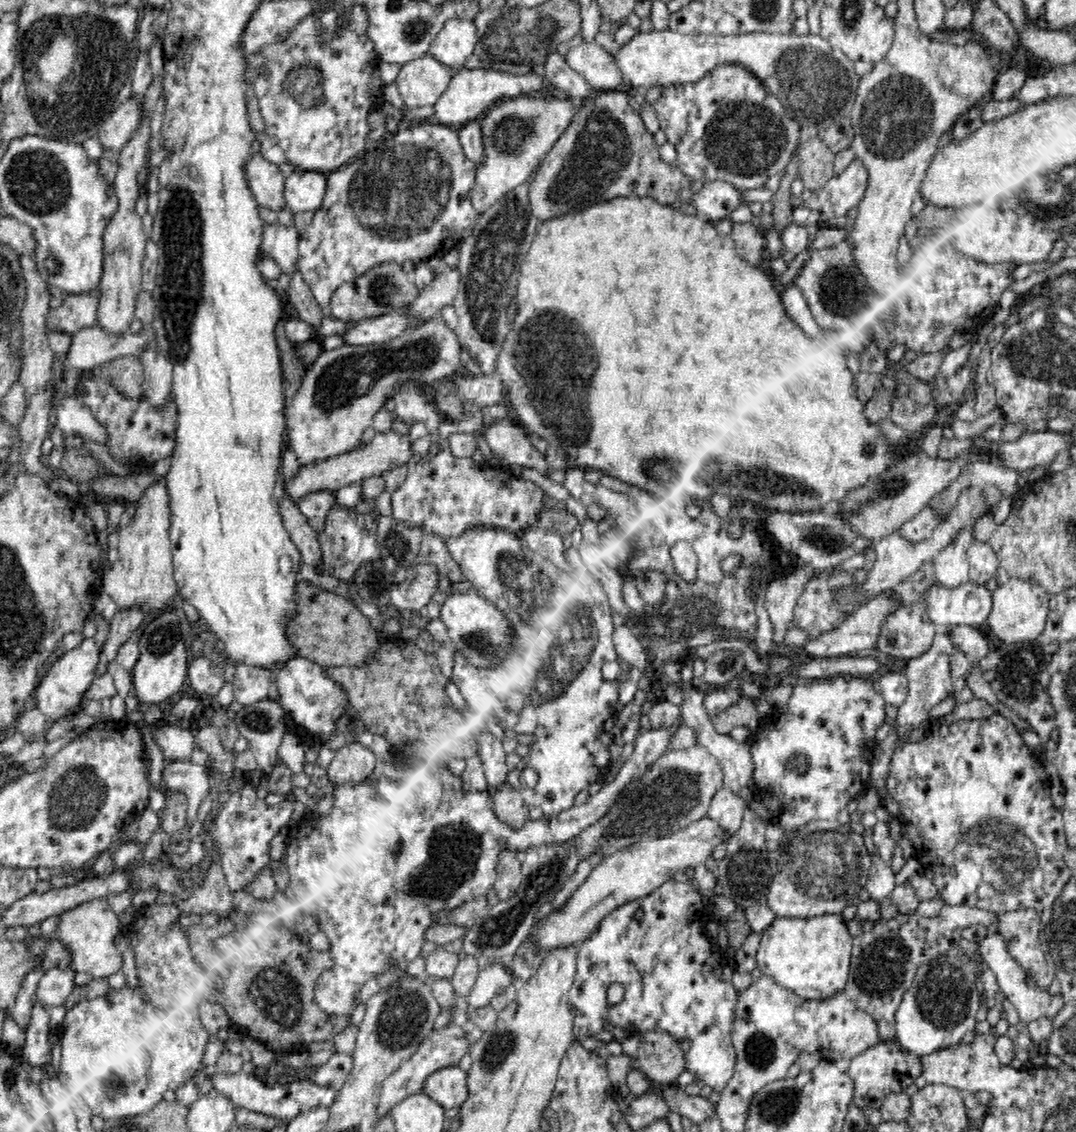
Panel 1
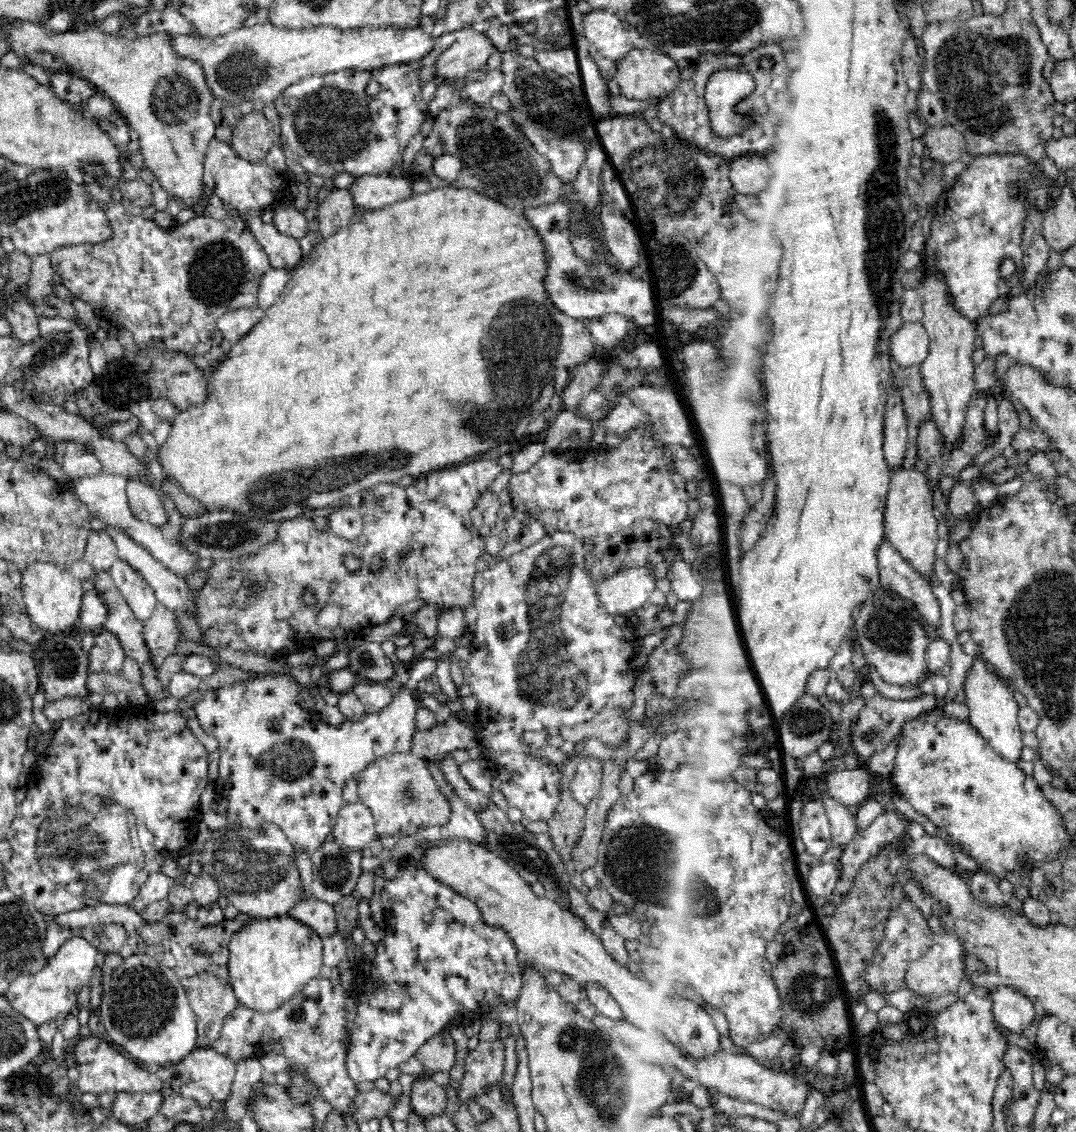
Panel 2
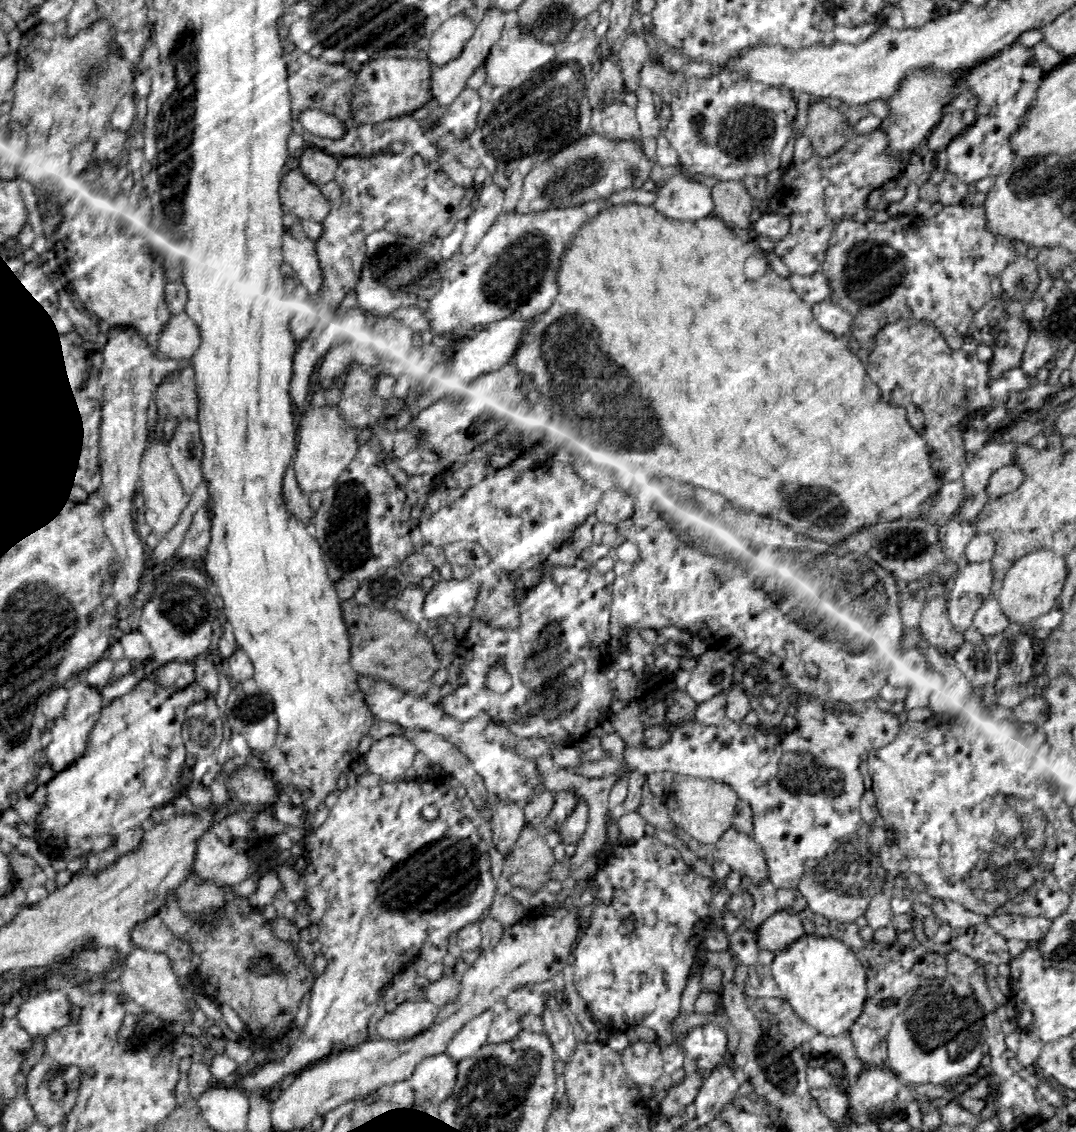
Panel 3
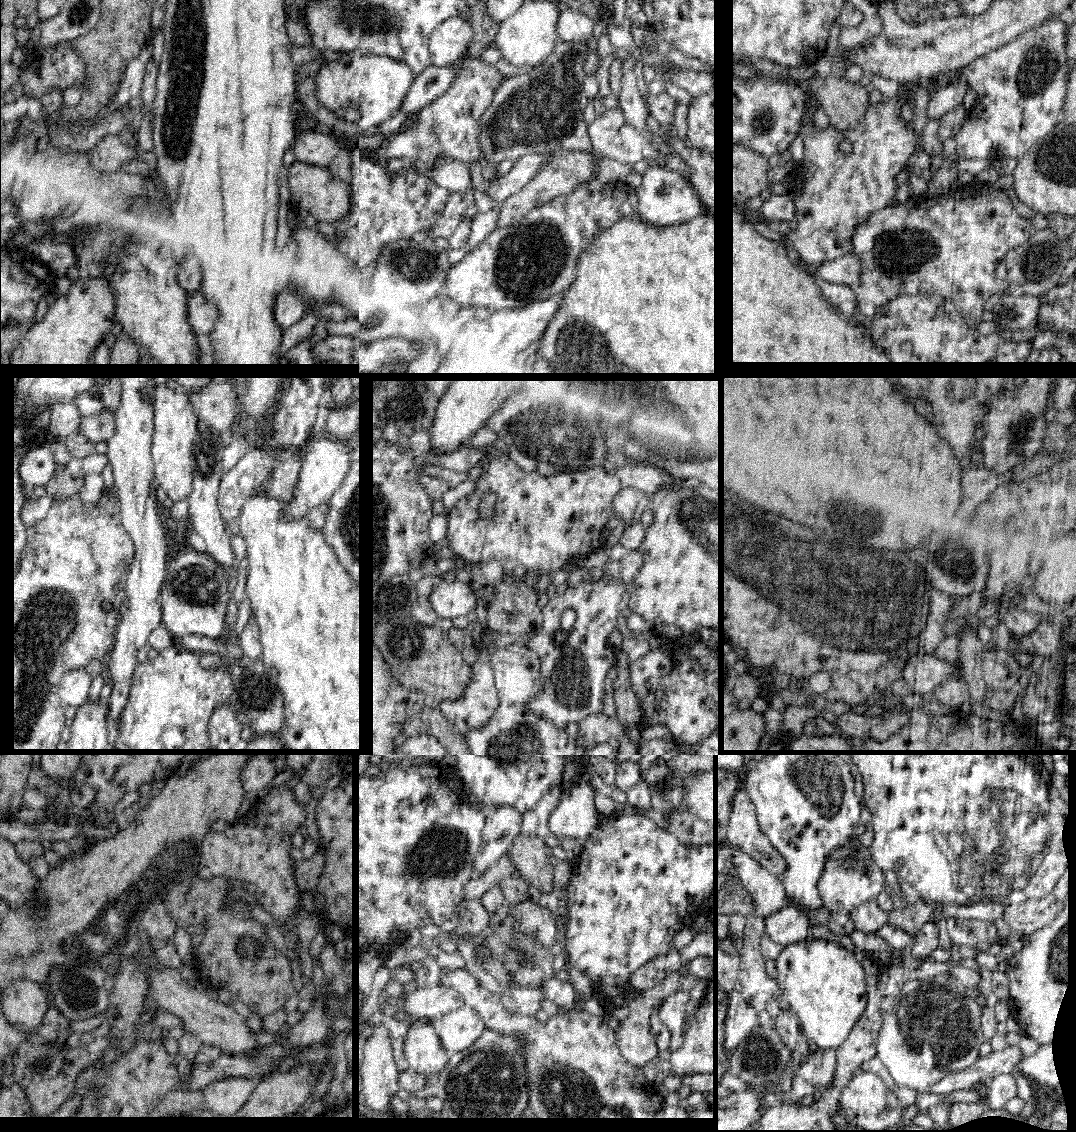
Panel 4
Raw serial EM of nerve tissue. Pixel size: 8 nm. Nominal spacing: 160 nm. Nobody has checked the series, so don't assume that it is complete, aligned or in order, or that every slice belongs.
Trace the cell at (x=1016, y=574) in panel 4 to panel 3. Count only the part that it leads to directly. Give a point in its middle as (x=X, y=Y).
(x=974, y=583)

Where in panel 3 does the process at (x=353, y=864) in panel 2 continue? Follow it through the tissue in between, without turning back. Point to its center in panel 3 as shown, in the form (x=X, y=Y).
(x=766, y=901)

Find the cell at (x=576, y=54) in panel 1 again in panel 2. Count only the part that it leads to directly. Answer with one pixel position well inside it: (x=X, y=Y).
(x=470, y=49)

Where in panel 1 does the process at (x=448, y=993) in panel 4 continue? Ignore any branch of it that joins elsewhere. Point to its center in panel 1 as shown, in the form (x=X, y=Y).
(x=397, y=1020)

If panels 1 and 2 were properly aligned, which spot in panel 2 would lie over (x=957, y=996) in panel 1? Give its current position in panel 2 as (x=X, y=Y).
(x=127, y=994)

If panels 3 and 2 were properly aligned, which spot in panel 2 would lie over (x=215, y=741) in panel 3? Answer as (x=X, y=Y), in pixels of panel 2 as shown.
(x=855, y=748)

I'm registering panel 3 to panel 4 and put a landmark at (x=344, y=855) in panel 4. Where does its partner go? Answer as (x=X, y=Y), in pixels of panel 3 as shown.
(x=351, y=872)

